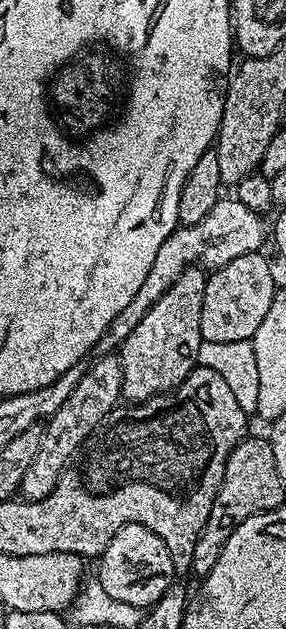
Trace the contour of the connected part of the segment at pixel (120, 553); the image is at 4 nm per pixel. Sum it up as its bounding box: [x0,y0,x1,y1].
[96,524,176,609]

